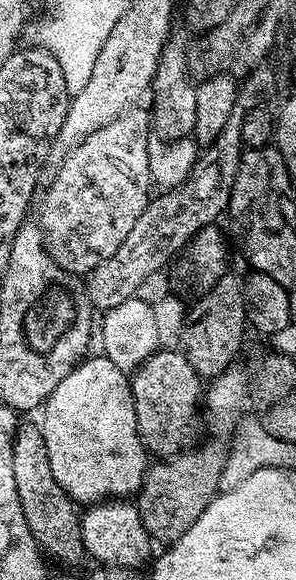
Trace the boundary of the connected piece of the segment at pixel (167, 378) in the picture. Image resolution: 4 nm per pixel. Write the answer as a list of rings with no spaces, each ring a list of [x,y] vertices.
[[[157,350],[142,362],[130,376],[132,413],[136,416],[136,431],[145,449],[153,457],[177,456],[193,447],[192,419],[196,416],[196,403],[202,400],[202,380],[190,366],[183,351]]]

